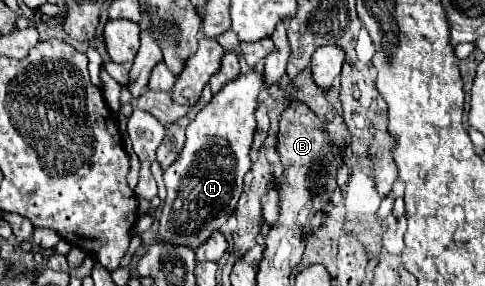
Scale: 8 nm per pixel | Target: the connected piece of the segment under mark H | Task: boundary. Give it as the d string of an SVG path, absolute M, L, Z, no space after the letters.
M256 69L240 73L236 81L226 83L186 127L186 143L180 157L164 169L168 197L160 209L158 237L172 245L190 249L206 243L234 213L242 195L244 175L250 171L250 149L256 131L254 111L258 95L264 87L264 77Z

